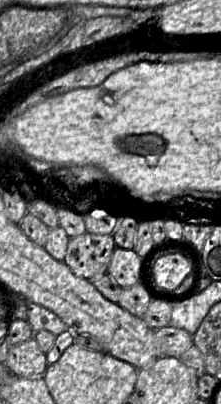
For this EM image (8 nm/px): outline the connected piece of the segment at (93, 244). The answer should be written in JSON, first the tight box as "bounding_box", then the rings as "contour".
{"bounding_box":[63,233,115,280],"contour":[[[84,233],[69,238],[63,262],[76,276],[95,280],[107,273],[115,248],[112,234]]]}

